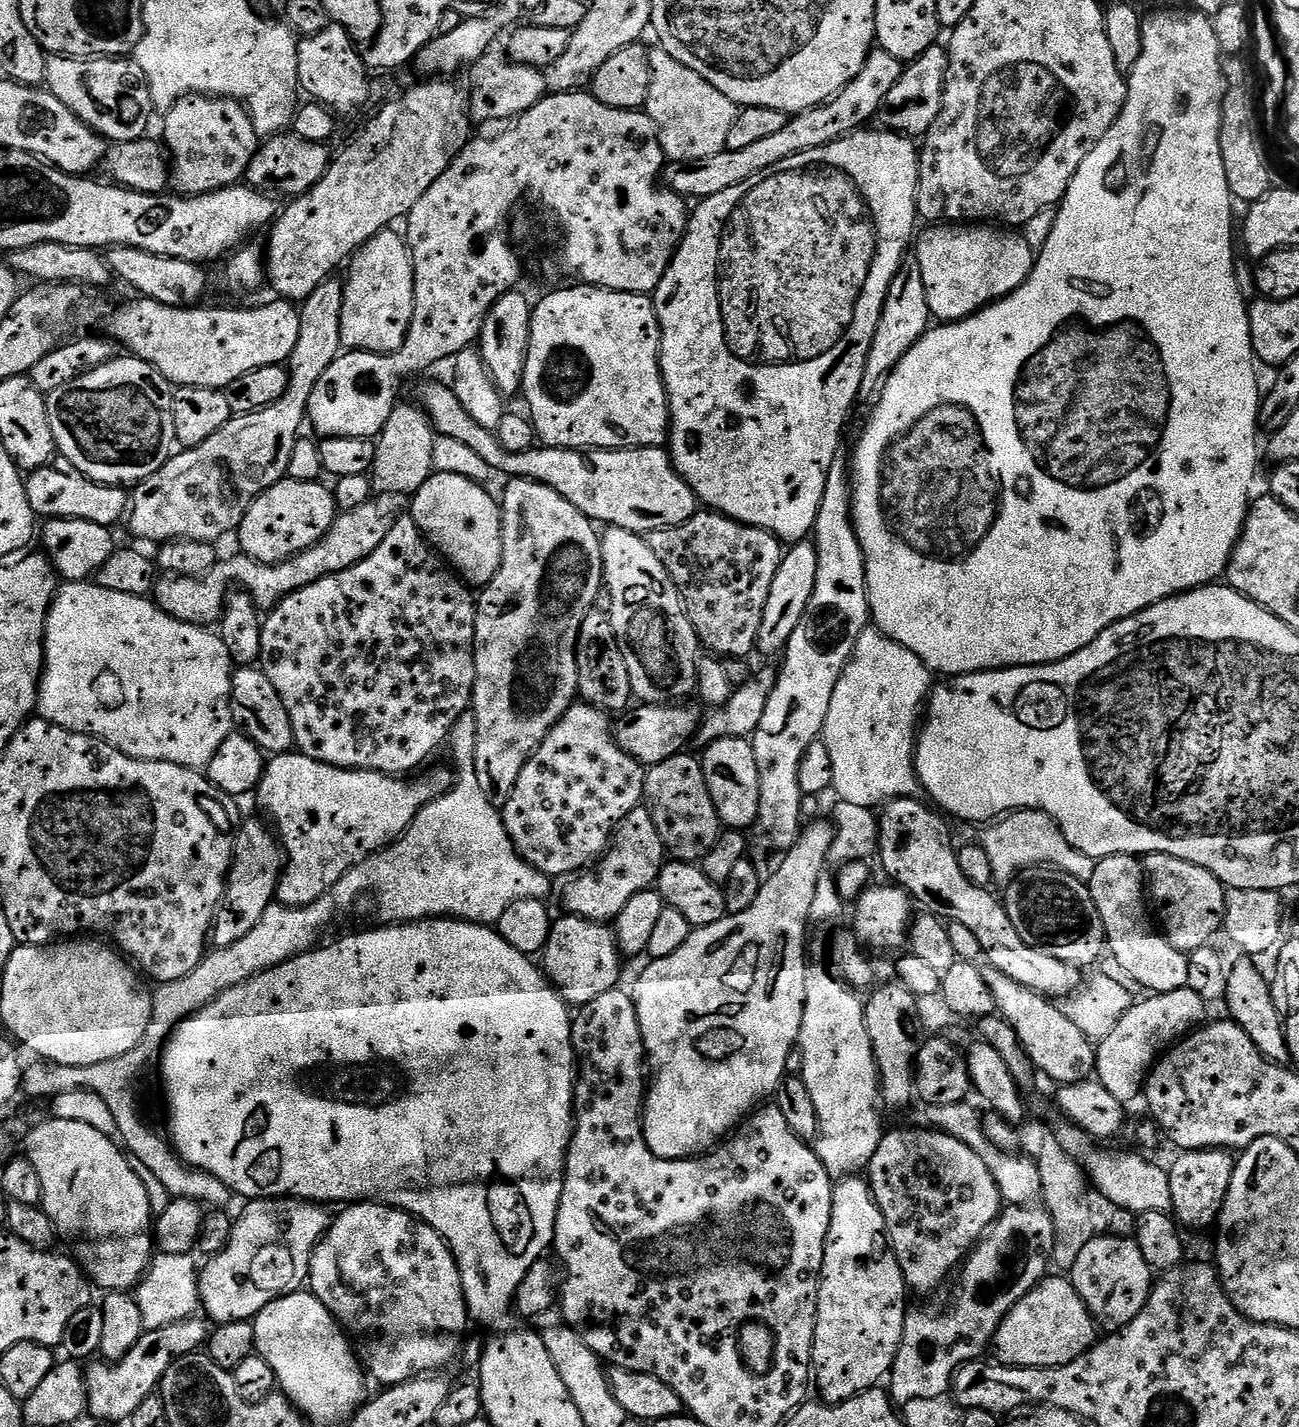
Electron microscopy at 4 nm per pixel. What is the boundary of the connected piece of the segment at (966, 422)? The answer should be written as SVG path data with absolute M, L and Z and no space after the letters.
M1183 10L1183 11L1184 11L1184 12L1156 12L1156 13L1154 13L1154 14L1153 14L1153 16L1147 16L1147 15L1145 15L1145 16L1144 16L1144 17L1143 17L1143 20L1142 20L1142 54L1141 54L1141 55L1140 55L1140 57L1139 57L1139 58L1138 58L1138 62L1137 62L1137 63L1136 63L1136 65L1135 65L1135 66L1133 66L1133 67L1132 67L1132 70L1131 70L1131 72L1129 72L1129 73L1127 73L1127 76L1126 76L1126 83L1127 83L1127 86L1128 86L1128 100L1127 100L1127 101L1126 101L1126 103L1124 103L1124 111L1123 111L1123 112L1121 112L1121 113L1120 113L1120 116L1119 116L1119 117L1118 117L1118 118L1117 118L1117 120L1116 120L1116 121L1115 121L1115 122L1114 122L1114 126L1110 126L1110 130L1109 130L1109 131L1108 131L1108 132L1107 132L1107 134L1106 134L1106 135L1105 135L1105 136L1104 136L1104 137L1103 137L1103 138L1102 138L1102 142L1098 142L1098 146L1094 146L1094 150L1090 150L1090 154L1089 154L1089 155L1088 155L1088 160L1087 160L1087 161L1086 161L1086 162L1082 162L1082 166L1078 166L1078 174L1074 174L1074 178L1073 178L1073 179L1072 179L1072 181L1071 181L1071 182L1070 182L1070 186L1069 186L1069 187L1068 187L1068 189L1067 189L1067 190L1066 190L1066 194L1065 194L1065 195L1064 195L1064 198L1063 198L1063 200L1061 200L1061 201L1060 201L1060 203L1059 203L1059 205L1058 205L1058 207L1057 207L1057 208L1056 208L1056 221L1055 221L1055 222L1054 222L1054 230L1050 230L1050 238L1046 238L1046 246L1042 246L1042 247L1041 247L1041 248L1039 248L1039 250L1038 250L1038 255L1037 255L1037 256L1036 256L1036 257L1035 257L1035 260L1034 260L1034 263L1033 263L1033 266L1032 266L1032 273L1030 273L1030 275L1029 275L1029 276L1028 276L1028 277L1027 277L1027 278L1026 278L1026 282L1022 282L1022 286L1018 286L1018 290L1014 290L1014 291L1013 291L1013 292L1012 292L1012 293L1010 293L1010 295L1008 295L1008 296L1006 296L1006 297L1004 297L1004 299L1002 299L1002 300L995 300L995 302L993 302L993 304L987 304L987 306L985 306L985 308L982 308L982 309L980 309L980 311L979 311L979 312L976 312L976 313L975 313L975 314L974 314L974 315L973 315L973 316L967 316L967 318L966 318L966 319L965 319L965 320L954 320L954 321L951 321L951 322L940 322L940 323L937 323L937 324L936 324L936 325L935 325L935 326L932 326L932 327L929 327L929 329L928 329L928 331L927 331L927 332L925 332L925 333L924 333L924 336L923 336L923 337L922 337L922 339L921 339L921 340L919 340L919 341L918 341L918 343L916 343L916 344L915 344L915 345L914 345L914 347L912 347L912 349L911 349L911 350L909 350L909 351L908 351L908 352L907 352L907 354L905 354L905 356L903 356L903 358L902 358L902 359L900 359L900 361L899 361L899 362L898 362L898 366L894 366L894 370L893 370L893 371L892 371L892 373L891 373L891 374L890 374L890 375L888 375L888 378L887 378L887 380L885 380L885 381L884 381L884 383L883 383L883 385L882 385L882 387L881 387L881 389L880 389L880 391L879 391L879 393L878 393L878 399L877 399L877 400L876 400L876 401L875 401L875 403L876 403L876 402L877 402L877 404L876 404L876 405L874 405L874 406L873 406L873 408L872 408L872 413L870 413L870 414L869 414L869 416L868 416L868 421L866 421L866 422L865 422L865 424L864 424L864 429L862 429L862 430L861 430L861 432L860 432L860 437L858 437L858 438L857 438L857 440L856 440L856 449L854 449L854 450L853 450L853 452L852 452L852 456L851 456L851 455L850 455L850 475L851 475L851 478L852 478L852 521L853 521L853 522L854 522L854 526L855 526L855 527L856 527L856 533L857 533L857 534L858 534L858 542L859 542L859 543L860 543L860 545L861 545L861 546L862 546L862 554L863 554L863 555L864 555L864 561L865 561L865 562L866 562L866 586L867 586L867 587L868 587L868 610L869 610L869 613L870 613L870 620L871 620L871 623L872 623L872 624L873 624L873 625L875 625L875 627L877 627L877 628L879 628L879 629L880 629L880 631L881 631L881 632L885 632L885 634L886 634L886 635L888 635L888 636L889 636L889 638L890 638L890 639L891 639L891 640L893 640L893 641L894 641L894 642L898 642L898 643L899 643L899 644L901 644L901 645L902 645L902 646L906 646L906 647L907 647L907 648L909 648L909 650L911 650L911 652L913 652L913 653L914 653L914 654L918 654L918 658L922 658L922 659L923 659L923 660L924 660L924 665L926 665L926 667L928 667L928 668L931 668L931 669L932 669L932 671L933 671L933 673L936 673L936 674L943 674L943 675L944 675L944 676L945 676L945 677L949 677L949 676L968 676L968 675L969 675L969 674L971 674L971 673L972 673L972 672L994 672L994 671L996 671L996 669L998 669L998 668L1019 668L1019 667L1020 667L1020 665L1021 665L1021 664L1053 664L1053 663L1054 663L1054 662L1058 662L1058 661L1059 661L1059 660L1061 660L1061 659L1062 659L1062 658L1066 658L1066 657L1067 657L1067 656L1069 656L1069 655L1070 655L1070 654L1074 654L1074 653L1075 653L1075 652L1077 652L1077 651L1078 651L1078 650L1082 650L1082 646L1090 646L1090 642L1094 642L1094 638L1098 638L1098 634L1102 634L1102 630L1106 630L1106 629L1107 629L1107 628L1109 628L1109 627L1110 627L1110 626L1114 626L1114 625L1115 625L1115 624L1117 624L1117 623L1118 623L1118 622L1122 622L1122 621L1123 621L1123 620L1125 620L1125 619L1126 619L1126 618L1130 618L1130 617L1131 617L1131 616L1133 616L1133 615L1134 615L1134 614L1138 614L1138 613L1139 613L1139 612L1141 612L1141 611L1142 611L1142 610L1146 610L1146 609L1147 609L1147 608L1149 608L1149 607L1150 607L1150 606L1154 606L1154 605L1155 605L1155 604L1157 604L1157 603L1158 603L1158 602L1162 602L1162 601L1163 601L1163 600L1165 600L1165 599L1166 599L1166 598L1170 598L1170 597L1171 597L1171 596L1176 596L1176 595L1178 595L1178 594L1179 594L1179 592L1189 592L1189 591L1190 591L1190 589L1191 589L1191 588L1203 588L1203 587L1205 587L1205 586L1208 586L1208 585L1211 585L1211 584L1212 584L1212 583L1213 583L1213 582L1216 582L1216 581L1219 581L1219 580L1216 580L1216 579L1218 579L1218 578L1219 578L1219 576L1220 576L1220 579L1221 579L1221 577L1223 577L1223 576L1224 576L1224 575L1225 575L1225 573L1227 573L1227 570L1228 570L1228 560L1229 560L1229 559L1230 559L1230 558L1231 558L1231 556L1232 556L1232 551L1233 551L1233 550L1234 550L1234 549L1236 549L1236 543L1237 543L1237 542L1238 542L1238 538L1239 538L1239 537L1240 537L1240 532L1241 532L1241 531L1242 531L1242 530L1243 530L1243 528L1244 528L1244 520L1245 520L1245 518L1246 518L1246 517L1247 517L1247 516L1248 516L1248 509L1249 509L1249 507L1250 507L1250 497L1251 497L1251 496L1252 496L1252 495L1253 495L1253 492L1252 492L1252 479L1254 479L1254 478L1255 478L1255 476L1256 476L1256 432L1257 432L1257 433L1258 433L1258 421L1259 421L1259 418L1260 418L1260 406L1261 406L1261 403L1262 403L1262 388L1261 388L1261 392L1260 392L1260 384L1259 384L1259 382L1258 382L1258 381L1256 381L1256 368L1257 368L1257 369L1258 369L1258 361L1257 361L1257 359L1256 359L1256 357L1255 357L1255 355L1254 355L1254 353L1253 353L1253 350L1252 350L1252 339L1251 339L1251 338L1250 338L1250 318L1249 318L1249 317L1248 317L1248 310L1249 310L1249 307L1250 307L1250 304L1249 304L1249 301L1247 301L1247 300L1244 300L1244 299L1243 299L1243 298L1242 298L1242 294L1238 294L1238 282L1237 282L1237 281L1236 281L1236 262L1237 262L1237 259L1238 259L1238 256L1237 256L1237 253L1236 253L1236 254L1234 254L1234 253L1232 253L1232 204L1233 204L1233 205L1234 205L1234 197L1233 197L1233 195L1232 195L1232 191L1231 191L1231 190L1230 190L1230 189L1229 189L1229 188L1228 188L1228 183L1227 183L1227 182L1226 182L1226 166L1225 166L1225 165L1224 165L1224 163L1223 163L1223 162L1222 162L1222 146L1221 146L1221 145L1220 145L1220 120L1221 120L1221 104L1222 104L1222 102L1223 102L1223 98L1224 98L1224 92L1225 92L1225 79L1224 79L1224 74L1223 74L1223 70L1222 70L1222 68L1221 68L1221 61L1222 61L1222 55L1221 55L1221 53L1220 53L1220 48L1219 48L1219 42L1218 42L1218 38L1217 38L1217 37L1216 37L1216 34L1215 34L1215 30L1214 30L1214 26L1213 26L1213 24L1212 24L1212 23L1213 23L1213 21L1212 21L1212 20L1211 20L1211 19L1209 19L1209 17L1208 17L1208 16L1207 16L1207 15L1205 15L1205 13L1203 13L1203 12L1197 12L1197 11L1195 11L1195 10Z

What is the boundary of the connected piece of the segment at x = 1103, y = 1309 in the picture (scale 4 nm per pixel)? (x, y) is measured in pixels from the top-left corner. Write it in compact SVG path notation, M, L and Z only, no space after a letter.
M1097 1234L1079 1255L1070 1279L1097 1325L1101 1329L1108 1328L1104 1330L1115 1330L1138 1318L1142 1306L1146 1306L1148 1295L1152 1293L1154 1269L1142 1258L1135 1239Z

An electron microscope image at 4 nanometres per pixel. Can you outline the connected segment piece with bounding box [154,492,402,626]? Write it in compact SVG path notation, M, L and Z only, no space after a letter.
M381 492L375 499L354 506L354 510L340 512L331 530L313 548L308 548L305 552L299 552L297 556L277 564L263 564L250 559L249 556L235 554L236 556L230 557L229 560L221 559L202 578L161 575L154 584L154 603L175 620L187 624L212 626L220 619L220 611L224 609L224 600L228 597L230 589L240 585L243 591L251 594L257 608L271 610L281 598L289 596L291 592L299 592L301 588L318 582L323 576L346 570L374 554L374 550L382 546L382 538L390 534L394 522L401 515L400 504L401 497L393 496L390 492Z

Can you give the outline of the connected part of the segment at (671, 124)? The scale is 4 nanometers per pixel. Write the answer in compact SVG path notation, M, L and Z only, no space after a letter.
M656 46L649 51L648 62L652 77L650 78L650 90L646 111L648 117L656 124L656 133L660 136L660 145L665 157L673 160L697 160L698 158L710 158L710 154L718 154L726 149L726 138L730 138L730 126L734 126L734 118L738 111L738 105L726 94L722 94L706 78L694 74L682 62L678 62L662 47Z

